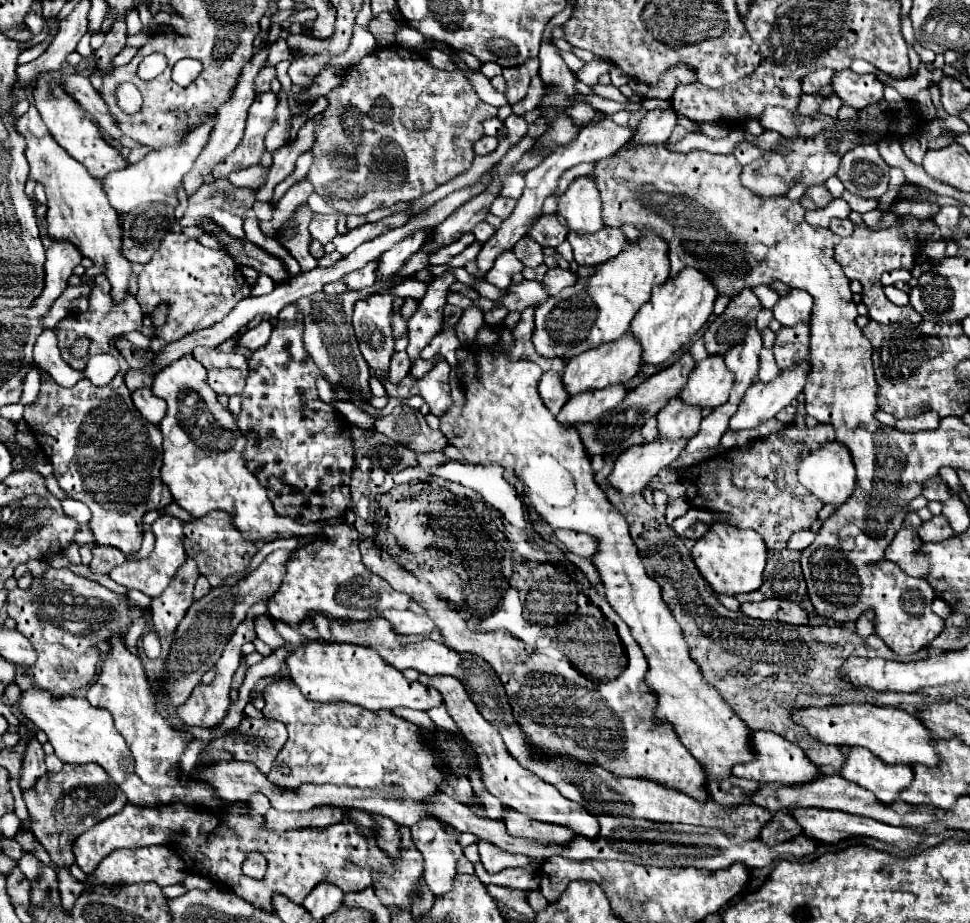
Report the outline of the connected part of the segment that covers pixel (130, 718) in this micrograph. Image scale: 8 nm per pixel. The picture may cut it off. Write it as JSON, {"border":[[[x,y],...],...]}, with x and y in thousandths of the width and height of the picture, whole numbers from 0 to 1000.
{"border":[[[112,692],[112,707],[104,720],[104,729],[100,738],[88,751],[90,759],[96,766],[110,768],[116,779],[121,792],[129,798],[131,807],[139,820],[139,837],[158,853],[180,853],[182,837],[180,829],[185,827],[185,818],[195,805],[195,796],[180,792],[180,788],[164,775],[160,753],[154,749],[154,740],[149,736],[145,714],[141,707],[135,707],[129,699],[129,692]]]}

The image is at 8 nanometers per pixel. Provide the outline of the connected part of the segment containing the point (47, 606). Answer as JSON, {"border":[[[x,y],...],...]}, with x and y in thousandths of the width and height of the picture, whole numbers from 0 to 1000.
{"border":[[[55,614],[42,625],[36,625],[28,640],[9,640],[7,662],[9,668],[18,673],[18,684],[24,686],[38,705],[38,718],[34,718],[34,723],[18,723],[15,740],[22,746],[46,744],[57,755],[88,746],[96,740],[100,729],[98,718],[102,716],[98,697],[110,694],[116,686],[131,686],[139,668],[154,668],[154,662],[141,660],[133,647],[125,647],[98,629],[79,625],[71,616]]]}

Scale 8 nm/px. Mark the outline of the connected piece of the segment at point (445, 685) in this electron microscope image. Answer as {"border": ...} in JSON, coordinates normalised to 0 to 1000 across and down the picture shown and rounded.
{"border":[[[451,731],[451,733],[438,733],[432,738],[440,738],[442,742],[446,742],[459,757],[459,766],[463,770],[463,775],[467,777],[467,781],[473,785],[477,798],[486,805],[486,809],[492,816],[494,822],[494,837],[498,844],[500,855],[510,861],[521,874],[529,874],[531,879],[543,883],[549,889],[560,889],[560,892],[572,892],[572,894],[580,894],[591,898],[593,905],[603,905],[603,909],[613,909],[615,900],[618,900],[618,889],[599,872],[587,868],[585,863],[580,863],[570,850],[562,848],[558,842],[549,840],[549,835],[537,831],[533,827],[531,820],[527,820],[527,816],[523,814],[514,792],[510,785],[506,785],[504,781],[498,779],[498,775],[492,770],[490,762],[484,757],[477,740],[473,736],[467,736],[463,731]]]}

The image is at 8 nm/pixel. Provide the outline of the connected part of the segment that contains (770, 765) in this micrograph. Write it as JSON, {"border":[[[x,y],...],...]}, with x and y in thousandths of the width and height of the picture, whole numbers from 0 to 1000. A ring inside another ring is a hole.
{"border":[[[776,792],[774,805],[778,809],[778,822],[774,827],[766,827],[766,829],[758,829],[756,831],[756,840],[758,842],[768,842],[768,844],[776,844],[785,850],[826,850],[832,846],[838,846],[842,842],[846,842],[846,833],[840,827],[834,827],[834,820],[830,818],[830,814],[826,814],[826,809],[813,805],[811,801],[807,801],[801,794],[793,794],[793,792]]]}

